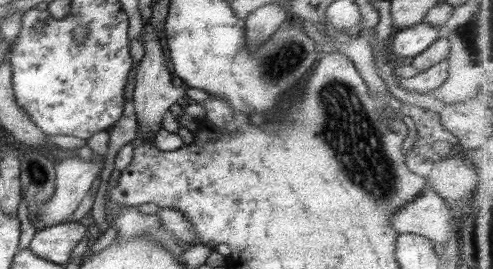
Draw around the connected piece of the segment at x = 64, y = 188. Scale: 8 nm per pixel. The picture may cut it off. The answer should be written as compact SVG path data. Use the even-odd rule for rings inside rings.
M92 154L92 160L84 161L77 156L65 158L55 164L55 185L54 193L48 197L46 203L42 203L42 207L38 207L36 211L36 220L40 226L53 226L66 222L76 211L76 208L82 201L82 197L88 193L92 185L92 181L101 173L102 167L106 162L98 162L95 155Z

